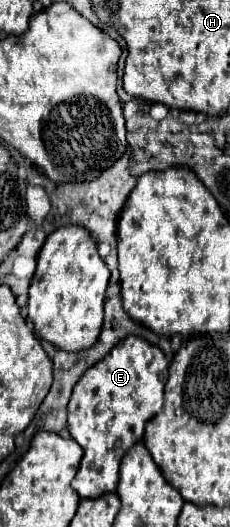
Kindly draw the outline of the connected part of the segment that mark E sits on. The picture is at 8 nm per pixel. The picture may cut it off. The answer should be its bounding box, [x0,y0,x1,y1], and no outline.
[69,335,169,497]

